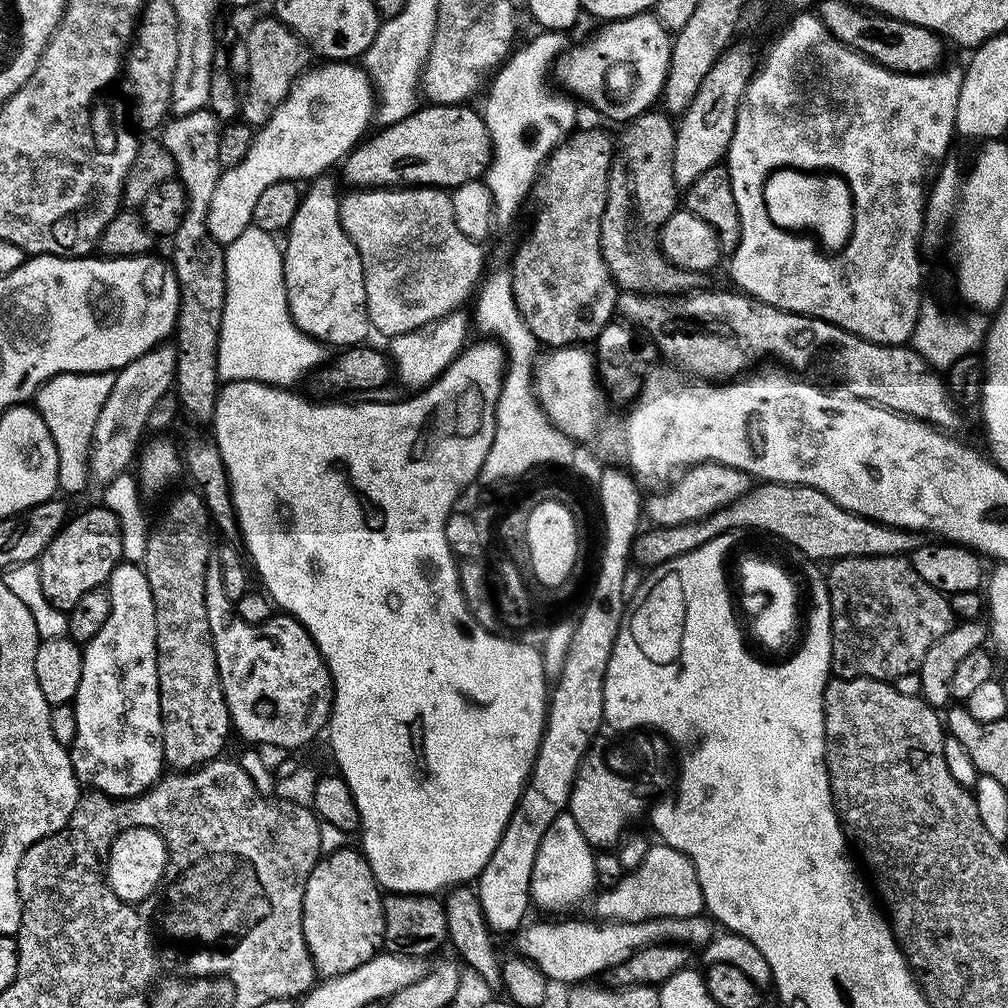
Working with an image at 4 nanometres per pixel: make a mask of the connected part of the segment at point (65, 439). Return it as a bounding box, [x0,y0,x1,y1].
[34,372,115,492]

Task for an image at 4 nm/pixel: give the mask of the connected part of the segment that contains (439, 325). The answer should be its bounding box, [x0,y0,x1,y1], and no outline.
[386,310,470,390]

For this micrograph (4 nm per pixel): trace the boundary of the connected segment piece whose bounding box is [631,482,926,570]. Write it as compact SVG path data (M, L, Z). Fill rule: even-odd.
M771 482L757 483L745 496L730 502L725 508L720 508L714 514L710 514L701 520L691 520L685 524L674 524L661 528L659 526L649 527L641 531L632 544L631 559L636 560L644 567L644 570L651 570L657 564L665 564L668 560L678 558L690 550L698 550L706 542L718 538L727 532L743 533L743 528L749 528L752 532L769 532L780 540L785 540L792 548L797 548L804 556L812 560L825 560L831 562L850 558L851 556L908 556L918 546L926 542L925 533L912 532L909 528L892 528L889 524L883 524L877 520L871 520L869 516L860 516L856 512L846 510L838 506L822 490L811 488L805 484L774 484Z

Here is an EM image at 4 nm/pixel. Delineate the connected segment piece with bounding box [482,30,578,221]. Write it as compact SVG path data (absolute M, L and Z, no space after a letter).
M538 32L530 42L520 45L509 55L507 60L495 71L489 81L488 94L482 107L487 132L492 144L492 160L482 179L492 195L492 205L496 211L495 219L508 220L520 208L520 202L531 193L537 181L543 163L553 149L570 136L575 129L577 103L565 93L554 92L546 78L550 64L566 52L570 46L569 35L565 32Z

